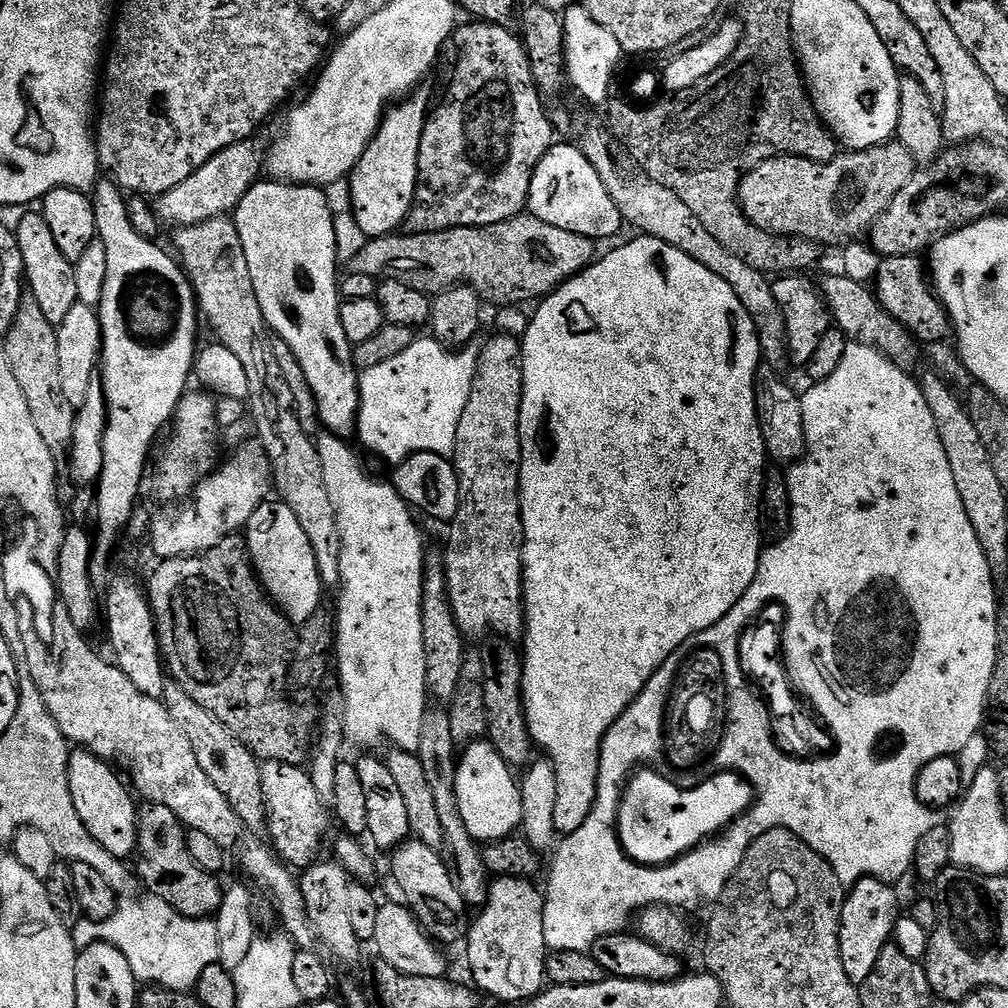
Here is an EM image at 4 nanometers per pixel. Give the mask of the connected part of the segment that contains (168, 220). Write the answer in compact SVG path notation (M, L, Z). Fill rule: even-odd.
M243 140L241 144L230 146L219 152L206 166L199 168L186 182L174 186L165 196L155 201L156 215L165 225L189 228L218 216L228 216L235 213L238 202L247 194L252 185L262 176L262 148L252 140Z

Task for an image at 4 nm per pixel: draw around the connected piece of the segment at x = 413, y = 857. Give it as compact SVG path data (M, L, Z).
M409 838L390 857L392 876L404 895L403 903L411 910L421 928L441 945L456 944L459 940L461 943L467 937L470 927L470 909L464 903L462 894L458 894L458 886L454 886L450 878L443 855L437 849L426 846L421 840Z

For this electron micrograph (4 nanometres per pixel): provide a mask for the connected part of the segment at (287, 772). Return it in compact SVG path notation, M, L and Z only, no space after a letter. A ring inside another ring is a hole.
M263 761L262 794L266 802L266 832L272 835L270 844L285 864L296 870L307 870L317 863L320 839L330 824L330 812L318 794L311 775L299 764Z

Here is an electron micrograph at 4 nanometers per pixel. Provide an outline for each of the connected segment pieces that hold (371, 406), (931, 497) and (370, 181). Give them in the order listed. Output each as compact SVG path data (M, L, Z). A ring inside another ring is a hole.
M417 339L402 354L361 373L357 437L390 464L426 453L449 457L455 451L462 413L470 402L477 355L472 346L449 350L442 344L424 352L424 344Z
M849 343L846 354L842 354L842 362L838 365L838 370L834 370L834 374L830 374L830 378L825 380L817 380L811 385L812 389L807 393L806 391L801 395L800 401L802 402L802 422L804 423L804 457L801 460L797 460L795 464L791 465L787 469L786 479L788 482L788 497L790 498L790 506L792 507L792 521L788 527L788 533L778 541L769 543L767 547L761 551L760 561L758 562L758 574L756 575L756 582L750 586L750 590L746 590L746 594L742 594L742 598L738 598L738 606L734 606L734 610L730 610L730 614L726 614L726 618L722 618L722 622L718 622L714 626L710 626L710 630L698 633L694 638L690 638L682 646L678 646L678 650L674 654L670 654L670 658L666 658L666 662L657 672L652 675L650 682L642 690L640 697L631 704L628 709L622 713L618 718L618 722L614 722L614 726L610 726L610 730L604 735L604 741L600 747L600 765L598 766L598 790L596 791L596 801L594 806L590 810L590 818L586 818L586 822L582 822L582 826L578 826L578 830L567 833L559 841L558 847L555 849L554 855L550 860L550 867L547 869L546 877L548 876L548 888L544 892L544 933L546 934L546 942L548 943L551 951L557 952L558 950L578 950L579 952L589 951L600 938L606 938L607 935L614 935L616 933L623 933L629 926L628 919L635 917L637 913L645 908L649 908L652 905L667 905L672 909L685 910L684 908L692 908L695 904L704 904L709 902L715 902L720 899L720 895L724 893L724 887L730 882L730 878L738 870L738 866L742 862L742 858L746 854L746 850L750 850L750 846L759 838L762 834L766 834L770 830L778 830L779 828L785 828L790 830L798 838L802 838L802 842L806 842L806 846L810 846L810 850L814 850L822 858L826 858L826 862L830 862L830 866L834 870L834 874L838 874L838 878L846 886L857 884L860 880L865 880L867 876L872 876L876 880L884 880L888 884L895 885L896 880L903 878L907 872L911 873L914 868L914 861L916 859L916 851L918 850L918 842L922 842L922 834L926 830L930 830L934 826L934 821L926 814L924 804L918 797L916 797L916 779L918 774L922 770L922 766L926 766L930 762L934 762L934 758L942 758L943 756L956 756L958 752L966 746L966 742L970 741L970 738L981 733L983 737L987 738L988 728L990 724L998 724L998 718L996 718L996 710L992 706L998 706L998 710L1002 710L1004 700L992 700L992 686L994 686L994 676L996 676L996 668L998 668L998 660L1000 660L1000 635L996 633L998 630L998 605L996 606L996 588L994 583L994 577L990 566L988 565L988 559L986 554L982 550L982 546L978 542L978 534L974 534L974 526L970 526L970 518L966 518L966 506L962 506L962 497L958 495L958 486L954 486L954 473L950 470L950 462L946 462L946 450L942 450L942 442L938 438L938 430L934 426L934 414L930 414L930 406L926 406L926 398L922 394L919 383L915 379L911 380L909 373L898 367L896 363L890 358L886 358L878 350L874 350L870 346L862 346L861 344ZM756 603L761 603L770 608L772 612L776 612L776 620L778 622L778 628L760 628L760 630L770 630L770 634L778 636L780 640L784 640L788 647L788 654L784 658L782 664L788 666L788 688L790 688L790 702L788 702L788 708L798 708L820 732L822 736L828 740L828 746L826 748L786 748L764 724L768 724L768 714L766 710L760 709L759 704L755 704L752 701L752 694L750 694L750 688L746 684L746 666L748 662L752 660L752 656L756 654L756 646L738 630L737 622L741 616L747 614L748 609L754 607ZM702 644L716 644L716 647L721 648L722 651L722 700L718 700L718 706L722 708L722 714L726 716L726 724L730 726L732 730L730 734L730 750L728 755L724 757L724 766L714 772L714 776L706 778L706 782L702 782L692 792L686 792L683 790L676 790L671 793L672 795L672 808L652 808L652 792L648 788L628 788L624 792L624 783L628 780L628 775L631 774L635 768L649 768L650 771L656 775L656 780L661 785L668 785L668 764L666 764L666 756L664 756L664 748L670 748L670 746L660 746L660 728L666 728L668 724L678 724L678 722L684 722L684 716L682 712L678 712L676 706L676 698L682 698L684 692L676 692L680 688L678 684L678 678L674 676L674 670L676 670L677 663L680 661L682 654L690 652L690 648L695 646L702 646ZM620 812L624 815L624 820L628 824L632 824L632 832L636 836L641 836L644 840L649 840L652 844L676 844L676 857L673 858L669 864L664 864L661 868L656 868L660 864L660 860L656 856L652 856L648 860L648 864L652 868L647 868L644 864L636 864L636 860L632 856L628 856L626 841L620 841L616 837L616 823L620 820Z
M421 86L410 98L396 102L384 113L384 121L366 146L362 158L352 167L349 179L351 214L369 238L390 236L405 227L412 208L418 178L418 154L422 134L430 115L427 87Z

